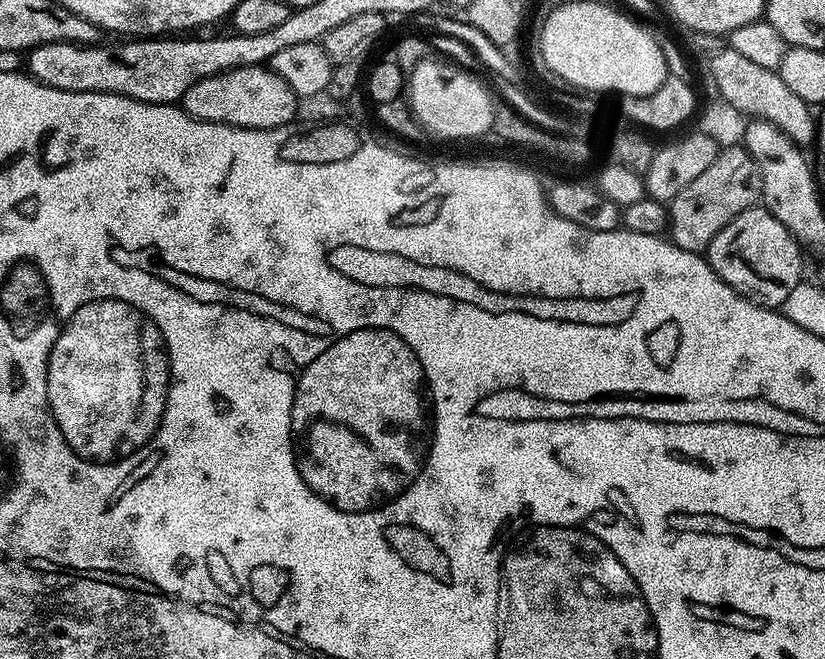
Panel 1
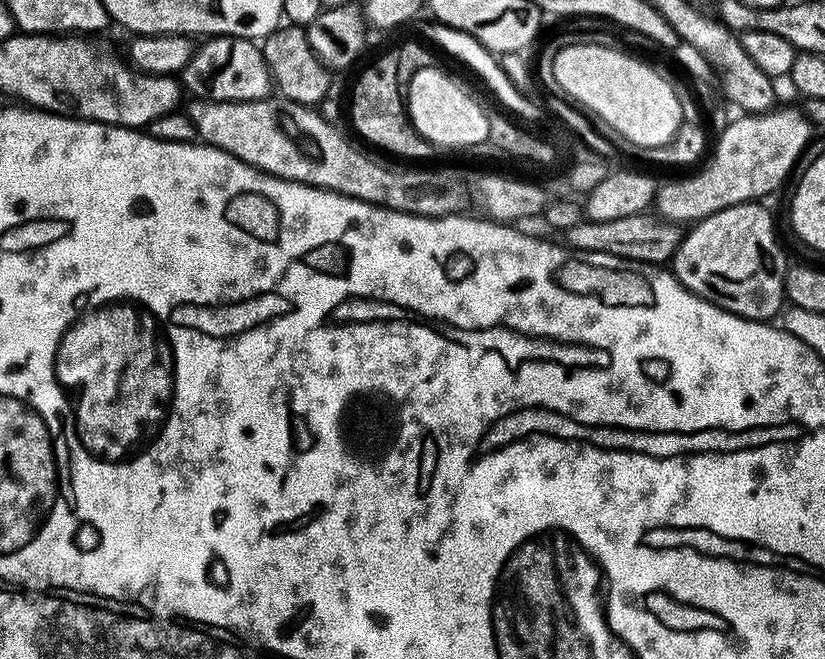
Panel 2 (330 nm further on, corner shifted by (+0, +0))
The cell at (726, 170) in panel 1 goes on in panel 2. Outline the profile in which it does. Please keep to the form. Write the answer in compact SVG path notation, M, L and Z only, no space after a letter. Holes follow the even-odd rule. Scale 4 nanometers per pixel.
M647 211L630 214L626 218L614 218L610 222L582 219L576 226L562 232L562 240L567 247L583 252L605 252L623 260L637 260L640 264L663 265L671 261L682 239L681 225L661 220Z

